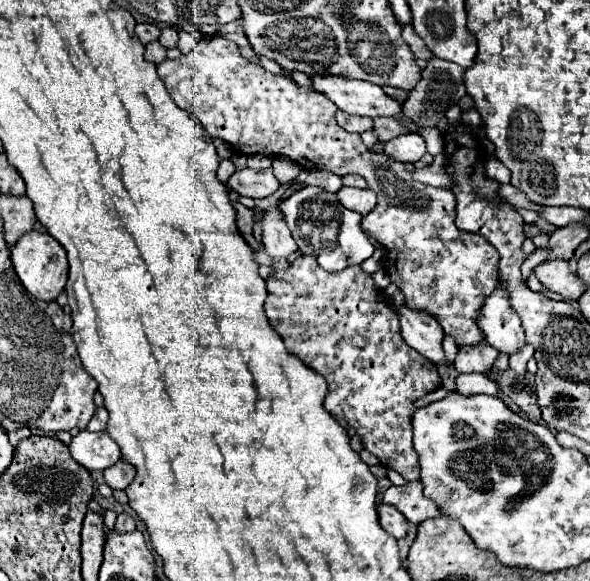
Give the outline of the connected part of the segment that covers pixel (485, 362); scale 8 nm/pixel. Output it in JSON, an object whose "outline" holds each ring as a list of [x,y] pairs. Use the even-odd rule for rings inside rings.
{"outline":[[[481,341],[475,345],[463,345],[457,351],[453,367],[459,373],[487,373],[495,363],[497,355],[499,351],[491,347],[487,341]]]}

